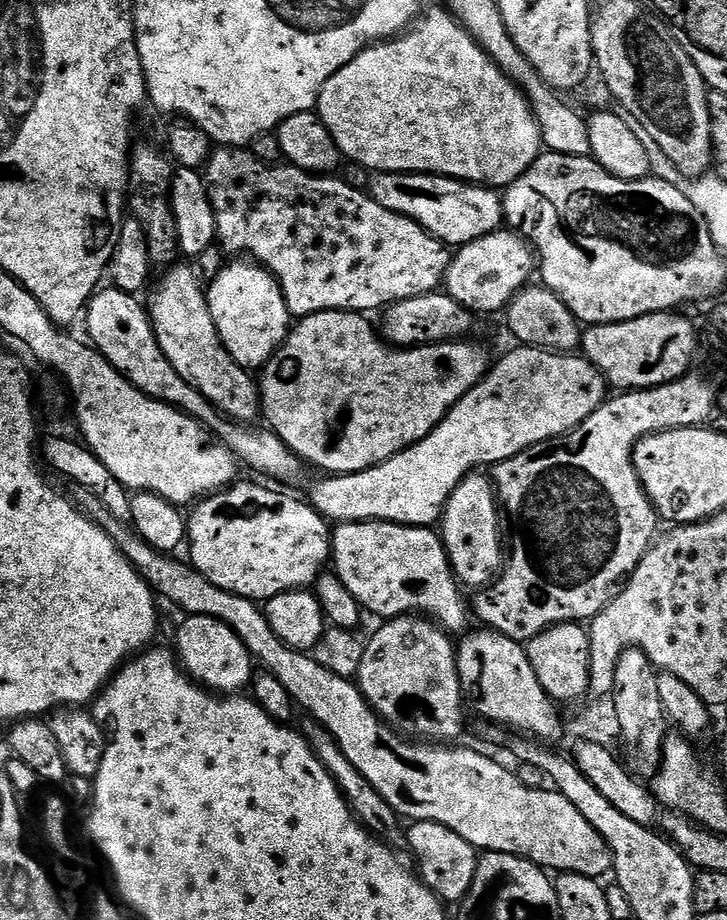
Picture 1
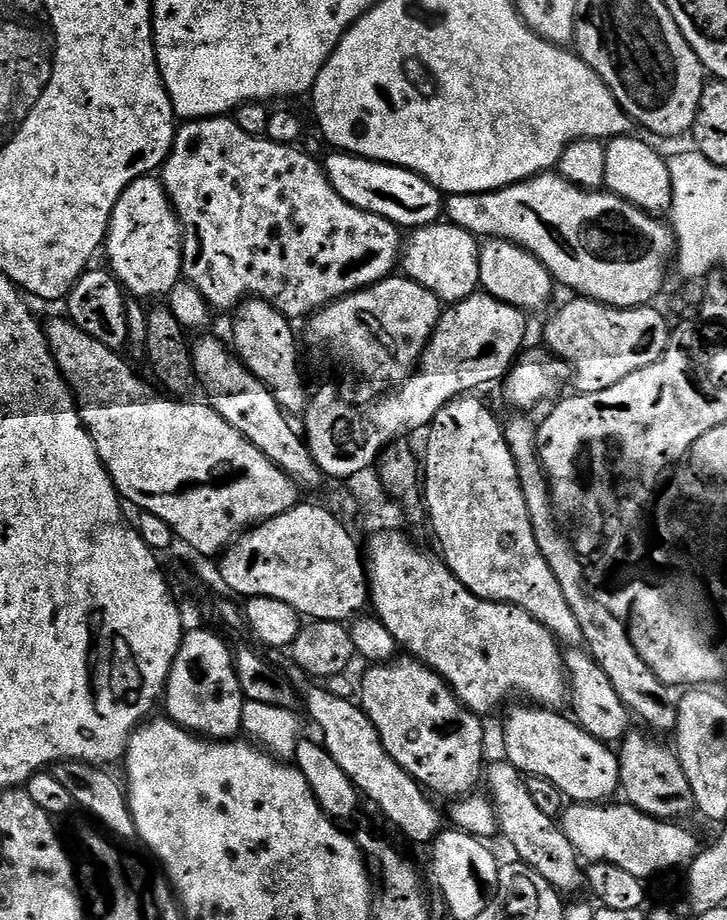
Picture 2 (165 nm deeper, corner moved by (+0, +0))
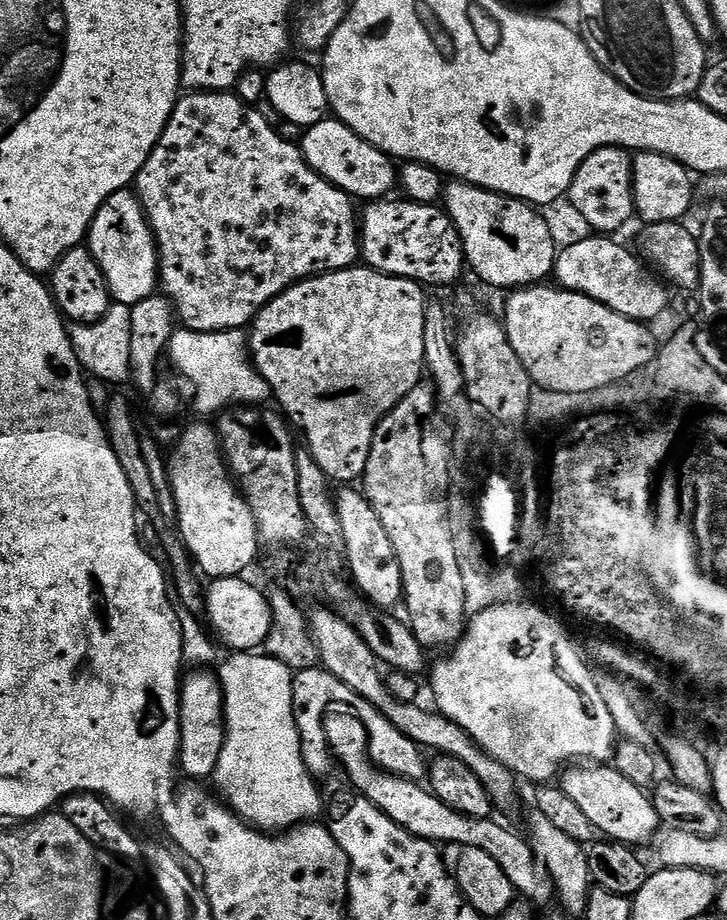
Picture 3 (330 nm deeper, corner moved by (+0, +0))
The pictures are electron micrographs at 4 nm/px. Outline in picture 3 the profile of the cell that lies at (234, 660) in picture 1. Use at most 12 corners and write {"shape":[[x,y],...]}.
{"shape":[[219,679],[181,683],[178,766],[209,779],[225,740]]}

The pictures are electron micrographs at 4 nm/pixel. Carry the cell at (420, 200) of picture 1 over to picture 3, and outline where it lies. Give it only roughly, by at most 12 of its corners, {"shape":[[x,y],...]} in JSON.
{"shape":[[341,120],[309,127],[302,151],[323,180],[357,201],[397,187],[393,157]]}

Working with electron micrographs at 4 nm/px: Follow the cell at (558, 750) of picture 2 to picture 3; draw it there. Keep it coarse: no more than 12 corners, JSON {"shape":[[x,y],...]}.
{"shape":[[614,766],[569,767],[562,787],[597,833],[629,846],[661,831],[649,793]]}

